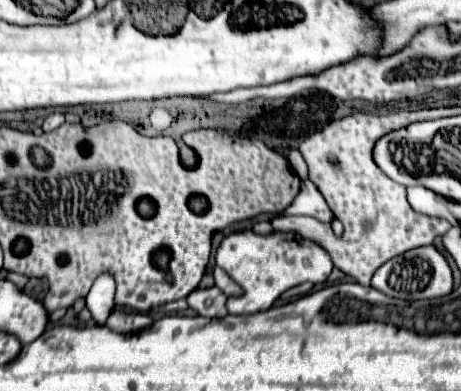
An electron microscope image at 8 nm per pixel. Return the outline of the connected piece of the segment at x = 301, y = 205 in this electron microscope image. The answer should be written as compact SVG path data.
M311 180L301 182L301 192L293 200L293 204L285 208L285 212L279 212L277 216L313 216L323 224L333 222L333 212L329 210L325 198Z

